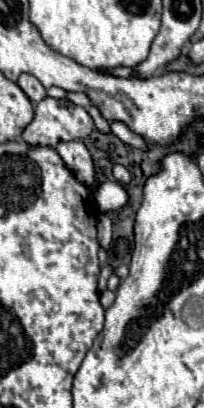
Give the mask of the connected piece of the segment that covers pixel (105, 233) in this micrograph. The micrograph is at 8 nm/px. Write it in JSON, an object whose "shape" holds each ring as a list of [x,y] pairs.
{"shape":[[[102,214],[97,224],[99,244],[106,251],[112,250],[113,222],[108,214]]]}

